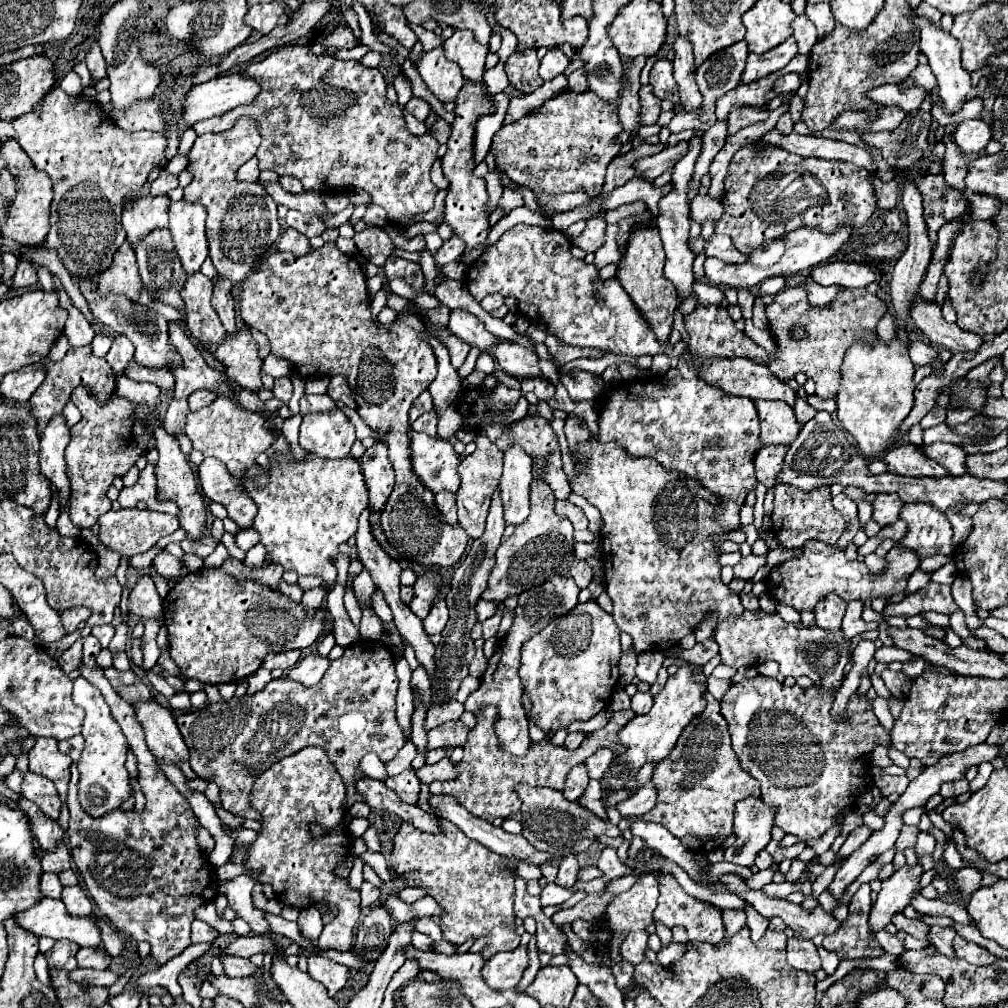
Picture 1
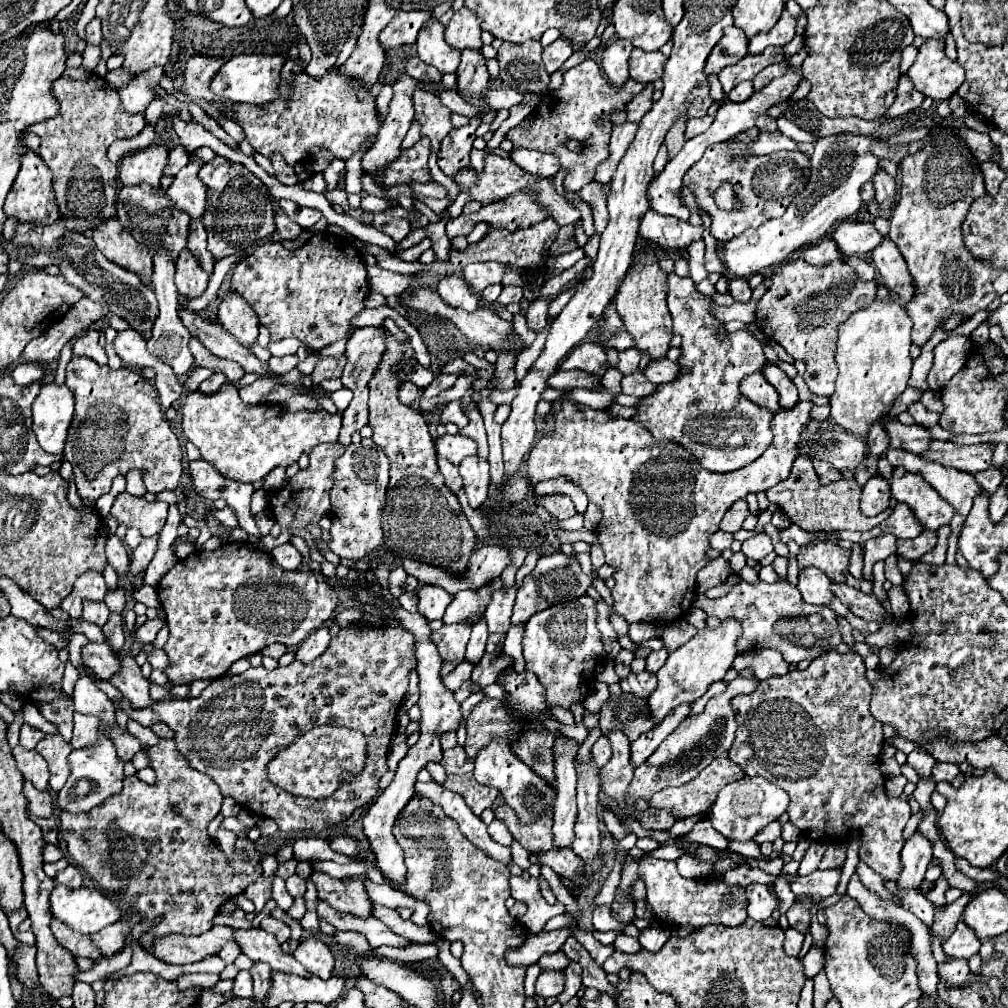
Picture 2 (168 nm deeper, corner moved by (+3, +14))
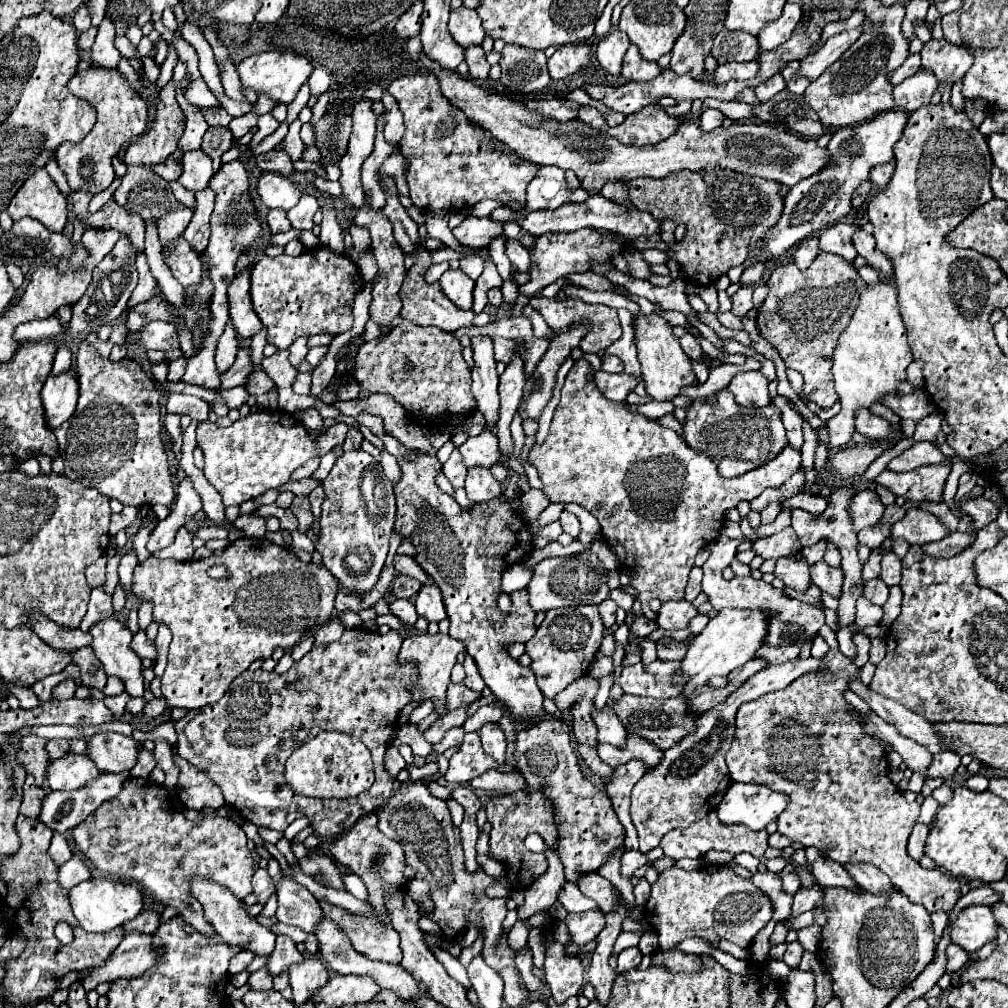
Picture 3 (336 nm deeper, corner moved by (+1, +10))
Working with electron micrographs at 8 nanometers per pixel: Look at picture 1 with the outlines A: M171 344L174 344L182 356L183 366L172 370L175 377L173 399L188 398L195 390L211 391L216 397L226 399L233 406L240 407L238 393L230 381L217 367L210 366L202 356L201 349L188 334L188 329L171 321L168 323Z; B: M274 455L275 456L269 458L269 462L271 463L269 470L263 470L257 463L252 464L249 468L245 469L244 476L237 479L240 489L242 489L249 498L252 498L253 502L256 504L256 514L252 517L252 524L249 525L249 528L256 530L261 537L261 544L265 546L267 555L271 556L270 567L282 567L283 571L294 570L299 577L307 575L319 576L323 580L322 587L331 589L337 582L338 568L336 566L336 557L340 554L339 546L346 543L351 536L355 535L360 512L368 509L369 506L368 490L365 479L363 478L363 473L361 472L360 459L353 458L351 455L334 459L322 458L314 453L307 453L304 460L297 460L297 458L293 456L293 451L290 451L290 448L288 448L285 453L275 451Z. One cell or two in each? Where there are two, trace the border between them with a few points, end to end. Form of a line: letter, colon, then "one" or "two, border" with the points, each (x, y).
A: one
B: one

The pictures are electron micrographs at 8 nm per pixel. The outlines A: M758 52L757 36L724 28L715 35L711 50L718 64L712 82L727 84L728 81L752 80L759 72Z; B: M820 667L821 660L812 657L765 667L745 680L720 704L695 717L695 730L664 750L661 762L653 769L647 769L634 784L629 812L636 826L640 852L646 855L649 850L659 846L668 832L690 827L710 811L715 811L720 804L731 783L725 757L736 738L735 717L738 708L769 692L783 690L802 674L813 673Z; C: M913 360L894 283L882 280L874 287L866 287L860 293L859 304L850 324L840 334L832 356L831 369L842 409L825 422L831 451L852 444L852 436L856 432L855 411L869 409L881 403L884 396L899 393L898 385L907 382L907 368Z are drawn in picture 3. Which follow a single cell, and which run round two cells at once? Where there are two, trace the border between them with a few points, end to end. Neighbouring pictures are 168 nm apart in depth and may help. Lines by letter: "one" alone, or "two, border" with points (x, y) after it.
A: two, border (756, 59), (740, 62), (727, 61), (718, 65)
B: one
C: one

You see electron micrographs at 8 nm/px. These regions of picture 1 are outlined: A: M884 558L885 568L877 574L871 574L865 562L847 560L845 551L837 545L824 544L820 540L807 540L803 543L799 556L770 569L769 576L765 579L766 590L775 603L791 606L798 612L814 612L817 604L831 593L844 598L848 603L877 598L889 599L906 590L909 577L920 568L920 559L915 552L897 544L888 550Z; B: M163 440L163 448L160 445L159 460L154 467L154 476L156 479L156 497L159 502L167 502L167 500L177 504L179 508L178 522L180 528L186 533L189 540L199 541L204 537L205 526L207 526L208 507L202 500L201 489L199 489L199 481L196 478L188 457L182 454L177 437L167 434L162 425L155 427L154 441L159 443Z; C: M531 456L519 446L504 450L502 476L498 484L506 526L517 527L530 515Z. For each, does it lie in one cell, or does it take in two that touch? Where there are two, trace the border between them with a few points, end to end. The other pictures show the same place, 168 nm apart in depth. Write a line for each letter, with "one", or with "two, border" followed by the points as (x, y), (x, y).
A: one
B: one
C: one

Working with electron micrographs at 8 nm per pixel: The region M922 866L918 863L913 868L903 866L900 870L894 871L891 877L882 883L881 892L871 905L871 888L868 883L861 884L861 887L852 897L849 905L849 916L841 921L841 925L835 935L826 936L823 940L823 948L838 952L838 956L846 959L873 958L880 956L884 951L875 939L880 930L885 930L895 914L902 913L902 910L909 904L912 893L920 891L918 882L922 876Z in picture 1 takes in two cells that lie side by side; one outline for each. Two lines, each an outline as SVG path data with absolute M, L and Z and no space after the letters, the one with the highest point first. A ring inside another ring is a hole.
M919 863L913 868L903 866L883 881L881 892L878 893L868 916L869 935L872 939L876 938L880 930L887 928L895 914L902 913L909 904L912 893L920 891L918 882L922 873Z
M868 883L861 884L848 904L849 916L841 921L835 935L825 937L823 948L836 951L846 959L873 958L884 952L878 941L869 935L868 916L872 910L869 887Z

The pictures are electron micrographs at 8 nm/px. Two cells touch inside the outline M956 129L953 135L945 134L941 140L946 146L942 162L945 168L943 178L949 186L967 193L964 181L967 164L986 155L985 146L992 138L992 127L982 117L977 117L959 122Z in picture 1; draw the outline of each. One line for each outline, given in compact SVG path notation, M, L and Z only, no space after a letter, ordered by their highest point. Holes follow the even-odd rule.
M982 117L963 120L952 135L955 144L965 154L977 154L985 150L992 138L992 127Z
M945 134L943 139L944 146L946 146L946 152L943 160L943 168L945 168L945 172L943 172L943 178L949 186L955 188L957 191L962 193L967 193L967 186L965 184L965 176L967 176L967 164L971 163L971 160L975 160L975 158L979 158L979 156L985 156L986 151L981 150L977 154L965 154L961 152L957 144L955 144L952 135Z

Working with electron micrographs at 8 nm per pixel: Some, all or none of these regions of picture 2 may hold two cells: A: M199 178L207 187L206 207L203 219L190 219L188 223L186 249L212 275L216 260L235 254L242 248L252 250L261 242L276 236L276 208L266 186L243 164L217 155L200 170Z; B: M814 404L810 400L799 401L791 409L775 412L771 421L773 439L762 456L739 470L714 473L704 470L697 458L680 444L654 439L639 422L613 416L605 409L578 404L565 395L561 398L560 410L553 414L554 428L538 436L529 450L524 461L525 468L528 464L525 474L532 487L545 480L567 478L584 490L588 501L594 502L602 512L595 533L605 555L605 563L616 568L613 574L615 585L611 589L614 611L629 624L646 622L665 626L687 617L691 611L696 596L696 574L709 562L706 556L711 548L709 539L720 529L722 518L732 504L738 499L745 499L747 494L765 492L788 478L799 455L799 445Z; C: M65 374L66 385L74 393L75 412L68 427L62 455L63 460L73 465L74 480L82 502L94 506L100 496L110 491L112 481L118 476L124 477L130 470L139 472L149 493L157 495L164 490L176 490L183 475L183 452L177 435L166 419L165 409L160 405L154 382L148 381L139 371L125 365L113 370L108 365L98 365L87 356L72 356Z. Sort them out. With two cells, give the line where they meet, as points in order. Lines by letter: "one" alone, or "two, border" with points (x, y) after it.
A: two, border (203, 219), (202, 223), (206, 233), (206, 248), (215, 260)
B: one
C: one

